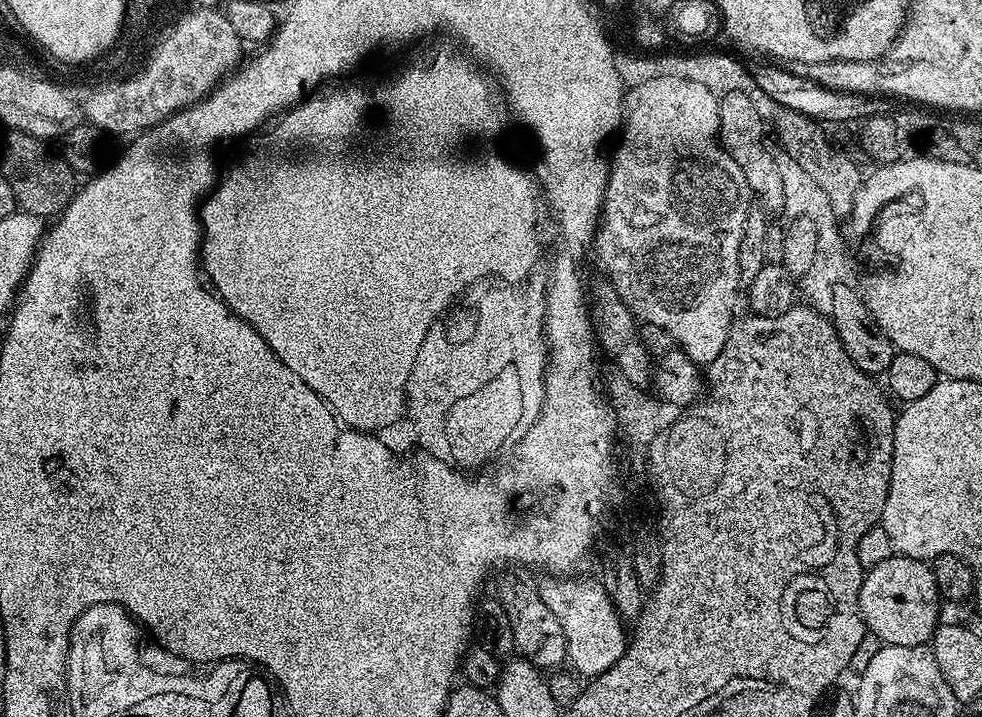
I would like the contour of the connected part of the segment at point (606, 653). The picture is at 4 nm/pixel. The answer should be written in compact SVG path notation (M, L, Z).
M581 583L576 585L575 588L572 588L572 586L552 586L550 590L546 590L544 598L546 598L546 602L550 604L550 608L558 614L558 618L562 618L560 622L562 622L566 634L570 636L570 638L568 638L568 642L570 642L568 648L570 648L570 654L572 654L572 666L583 678L592 680L600 676L625 652L627 641L626 632L624 636L623 628L625 629L625 627L623 621L614 609L608 593L603 589L597 588L597 590L590 590Z

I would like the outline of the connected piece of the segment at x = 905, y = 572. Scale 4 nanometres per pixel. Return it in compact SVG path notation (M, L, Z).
M894 554L890 558L886 558L886 562L878 562L878 566L869 568L864 573L864 581L860 587L860 617L864 620L865 629L871 635L873 632L880 639L881 645L927 645L931 641L932 635L935 634L938 621L941 619L941 617L939 618L940 604L942 605L940 587L936 584L931 567L923 560Z

